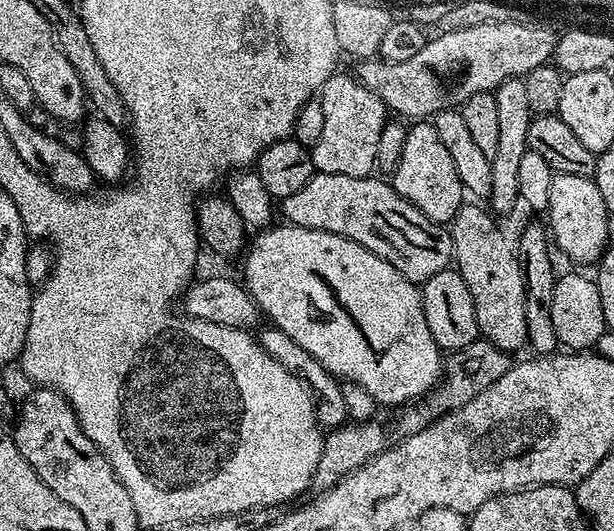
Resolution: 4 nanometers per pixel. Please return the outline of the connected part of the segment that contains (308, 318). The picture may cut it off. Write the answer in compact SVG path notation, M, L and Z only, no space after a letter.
M271 225L259 230L255 234L258 236L255 239L253 236L249 240L244 251L244 260L246 259L244 286L258 307L261 308L265 318L279 331L283 331L288 337L292 337L292 341L296 341L296 345L308 349L308 353L312 353L312 357L316 357L316 361L320 361L320 365L324 365L324 369L328 369L328 373L337 375L339 380L347 383L358 383L364 389L368 389L368 393L372 393L372 397L379 405L386 406L387 403L390 409L394 409L399 405L412 403L429 395L443 378L444 352L441 347L436 345L436 341L432 337L432 329L428 329L428 321L424 319L424 305L422 304L422 292L419 284L408 281L408 277L404 277L404 273L400 273L392 265L388 265L388 261L376 257L376 253L364 249L364 245L360 245L348 237L340 237L336 233L328 233L320 229L304 229L293 225L278 226Z

